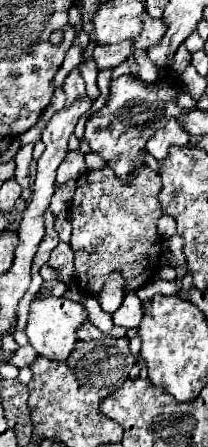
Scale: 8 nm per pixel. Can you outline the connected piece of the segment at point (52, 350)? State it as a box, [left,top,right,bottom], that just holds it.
[27,294,87,360]

